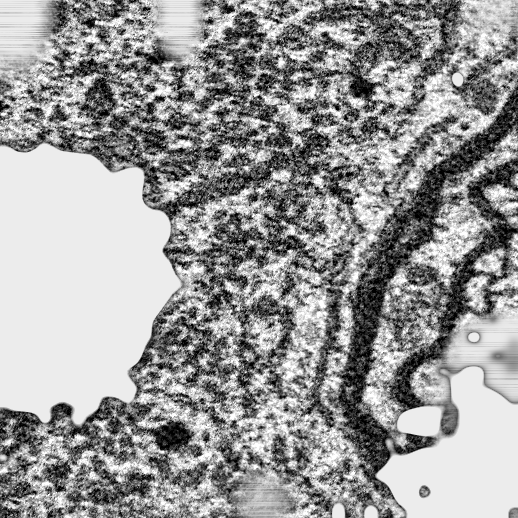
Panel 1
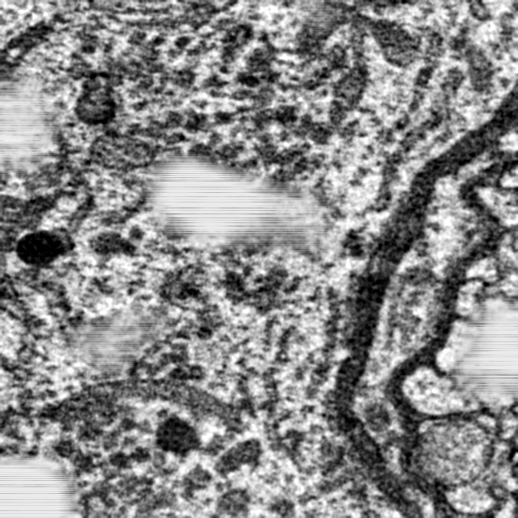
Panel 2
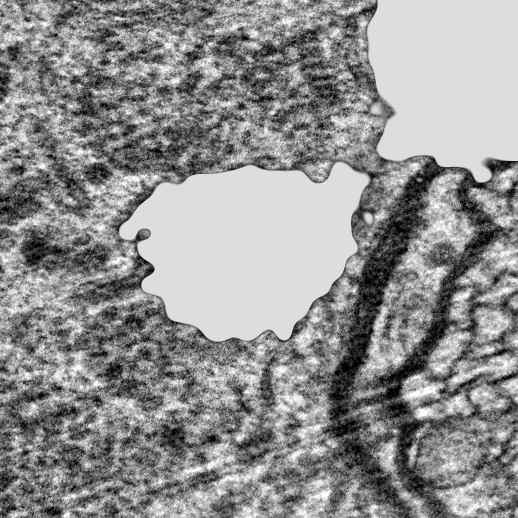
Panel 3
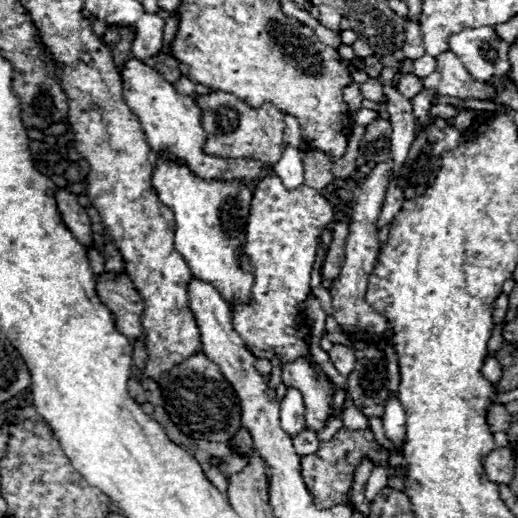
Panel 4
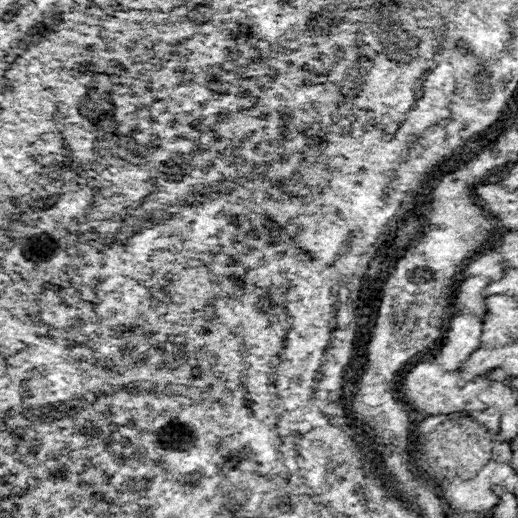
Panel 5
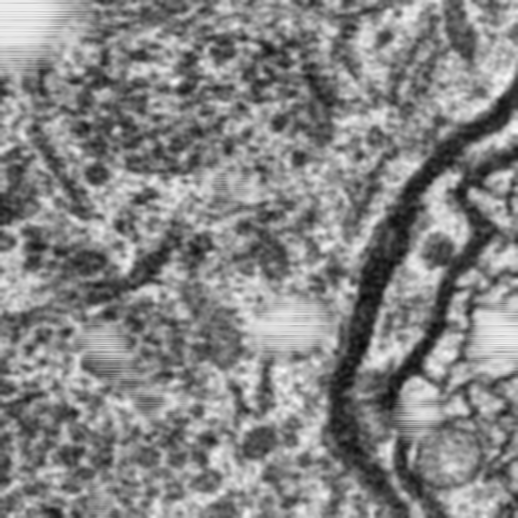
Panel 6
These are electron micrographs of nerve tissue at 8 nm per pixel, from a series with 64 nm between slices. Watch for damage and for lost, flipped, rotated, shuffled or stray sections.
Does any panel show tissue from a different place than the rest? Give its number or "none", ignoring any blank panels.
4

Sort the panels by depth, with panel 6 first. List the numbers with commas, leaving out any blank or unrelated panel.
6, 3, 2, 5, 1

